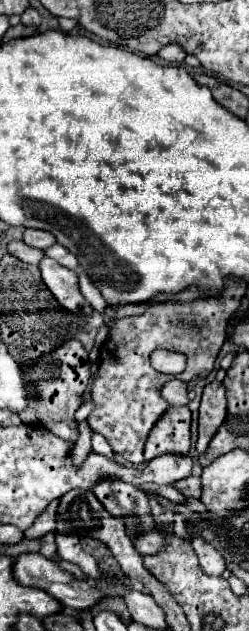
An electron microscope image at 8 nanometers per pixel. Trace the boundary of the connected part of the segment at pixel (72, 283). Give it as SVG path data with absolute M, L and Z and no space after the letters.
M43 256L43 260L39 262L39 270L45 286L53 292L53 296L65 310L71 310L71 312L87 310L87 300L79 292L77 272L63 268L49 256Z

